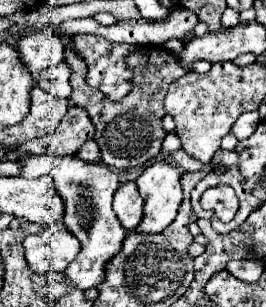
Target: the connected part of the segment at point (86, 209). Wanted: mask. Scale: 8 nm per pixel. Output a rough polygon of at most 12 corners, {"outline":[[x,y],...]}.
{"outline":[[20,156],[22,176],[52,174],[80,254],[66,268],[100,286],[126,230],[112,210],[118,174],[78,156]]}

